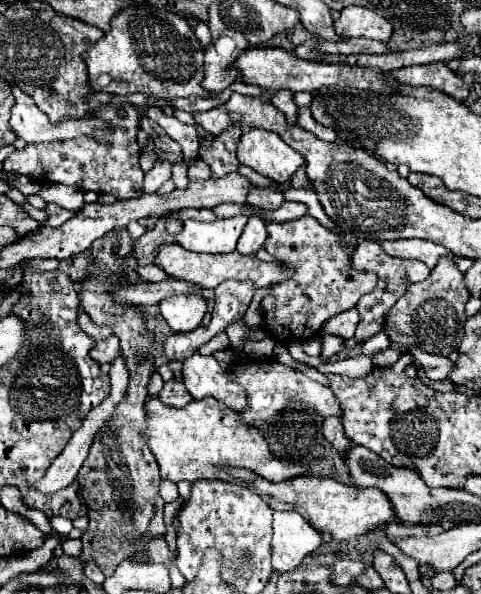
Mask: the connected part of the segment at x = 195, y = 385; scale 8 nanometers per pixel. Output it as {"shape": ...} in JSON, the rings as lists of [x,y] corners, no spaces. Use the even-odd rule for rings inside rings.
{"shape":[[[194,354],[184,360],[184,384],[192,398],[200,400],[206,396],[216,398],[218,402],[224,402],[234,412],[244,412],[246,406],[246,394],[244,388],[236,382],[232,382],[216,362],[214,356],[202,356]]]}

